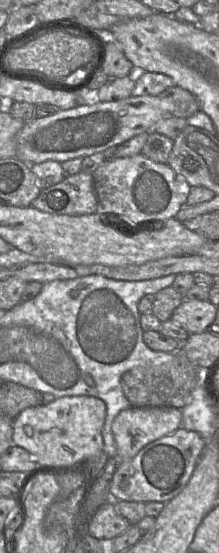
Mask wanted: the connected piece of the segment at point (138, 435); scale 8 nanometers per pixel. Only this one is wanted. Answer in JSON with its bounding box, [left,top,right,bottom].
[112,407,182,460]

